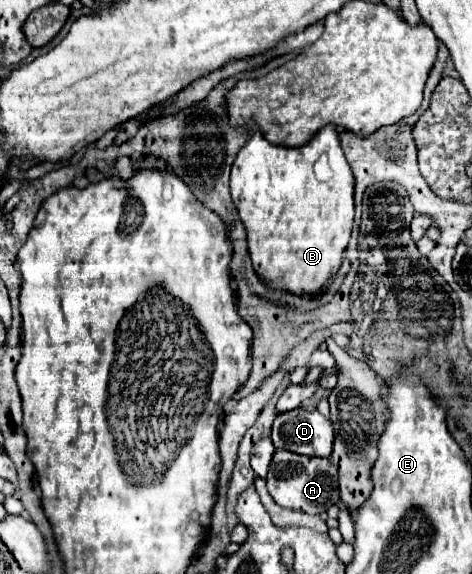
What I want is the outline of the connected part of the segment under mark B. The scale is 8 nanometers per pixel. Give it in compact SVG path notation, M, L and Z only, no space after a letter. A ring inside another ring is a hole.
M335 125L319 129L305 145L271 145L255 131L231 167L231 197L247 227L257 275L275 289L317 293L335 277L353 227L355 179L341 151Z

